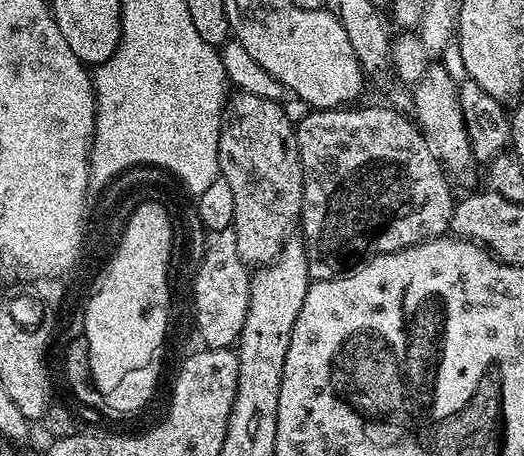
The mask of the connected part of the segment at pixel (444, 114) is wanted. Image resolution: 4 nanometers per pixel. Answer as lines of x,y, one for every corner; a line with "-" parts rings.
433,64
425,72
422,80
414,83
413,93
413,114
419,128
427,137
431,151
438,156
439,161
452,175
465,173
467,165
472,165
475,162
475,154
471,150
465,116
461,112
457,83
450,78
449,72
442,64

